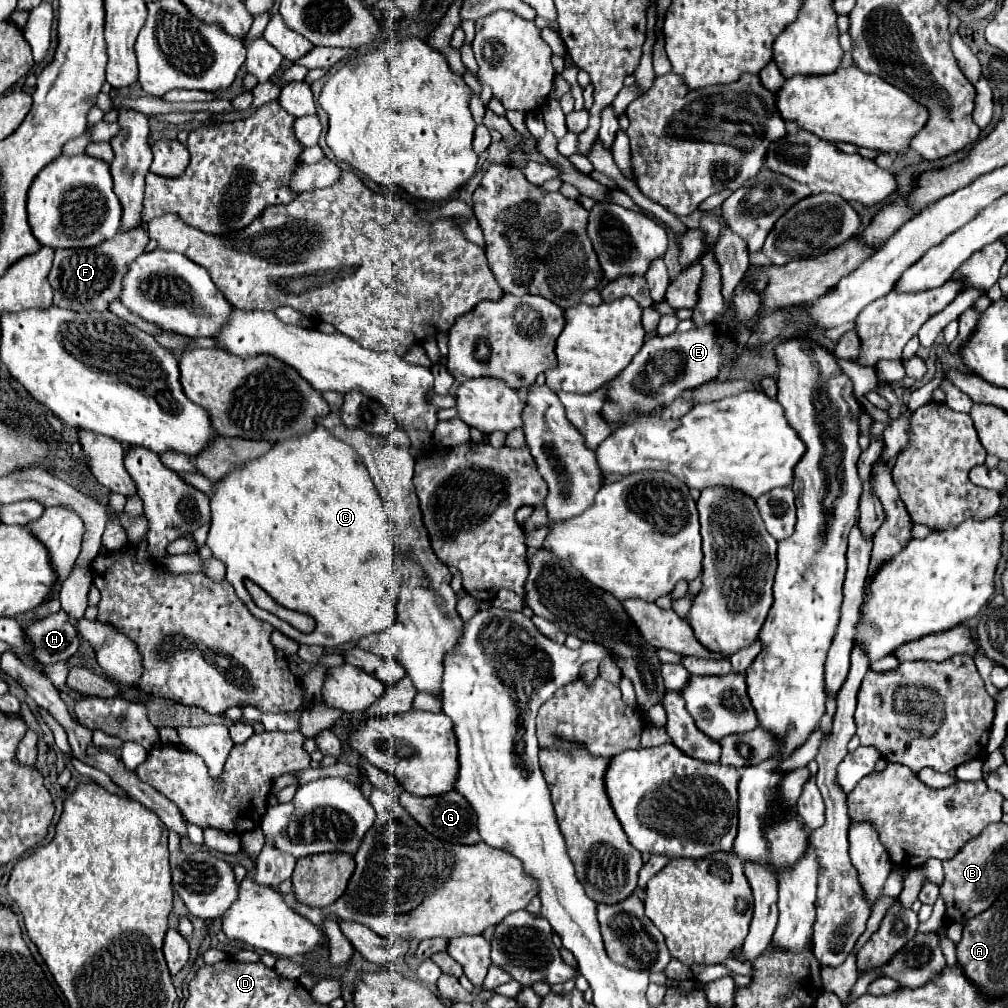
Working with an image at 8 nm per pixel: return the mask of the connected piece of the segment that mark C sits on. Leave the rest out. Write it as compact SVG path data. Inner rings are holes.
M320 425L308 435L276 443L270 453L218 481L210 509L212 525L206 545L212 549L214 557L226 565L226 579L256 619L268 621L274 629L300 645L320 647L338 647L348 641L358 641L360 637L388 629L396 621L402 573L396 565L396 545L388 533L384 503L354 449L330 437ZM244 579L260 585L282 607L314 617L316 629L308 635L298 633L292 625L256 607L244 587Z

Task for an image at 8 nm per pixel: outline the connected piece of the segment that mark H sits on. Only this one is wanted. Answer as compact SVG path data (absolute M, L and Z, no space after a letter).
M58 611L28 627L36 659L46 665L66 661L78 649L78 633L72 627L68 613Z

